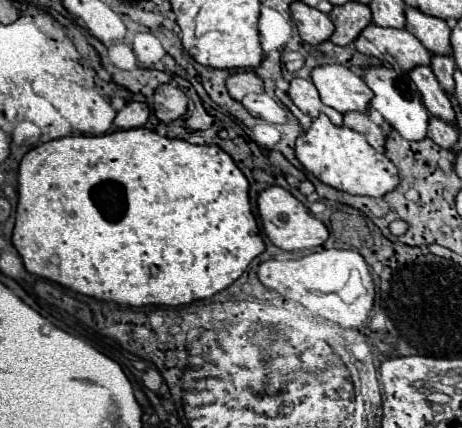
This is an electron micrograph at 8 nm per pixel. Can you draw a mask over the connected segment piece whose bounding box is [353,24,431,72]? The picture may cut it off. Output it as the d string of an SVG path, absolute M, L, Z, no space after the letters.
M369 24L357 38L355 48L367 56L375 56L379 60L397 64L405 72L415 66L427 66L431 60L431 52L407 30L383 28L377 24Z

